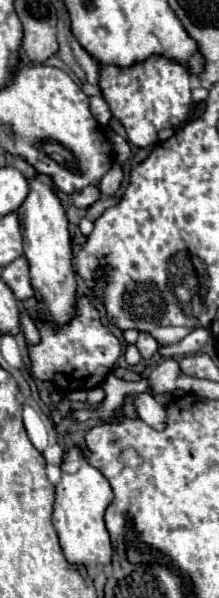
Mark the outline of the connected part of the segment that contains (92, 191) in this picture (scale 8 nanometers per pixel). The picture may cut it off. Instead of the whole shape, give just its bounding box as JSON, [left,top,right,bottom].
[71,185,101,209]

